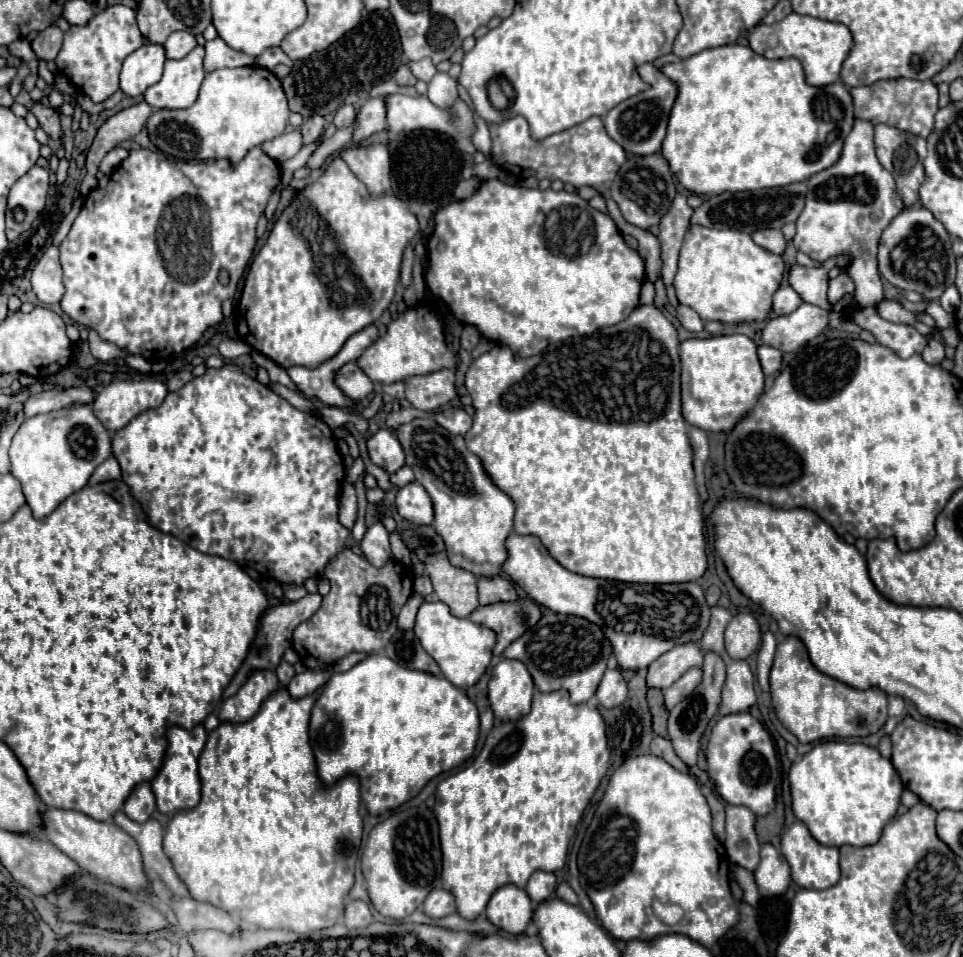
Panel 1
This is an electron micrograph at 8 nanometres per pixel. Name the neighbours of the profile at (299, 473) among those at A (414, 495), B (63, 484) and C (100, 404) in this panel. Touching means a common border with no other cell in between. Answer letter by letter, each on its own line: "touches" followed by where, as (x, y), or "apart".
A: apart
B: touches (111, 444)
C: touches (141, 413)

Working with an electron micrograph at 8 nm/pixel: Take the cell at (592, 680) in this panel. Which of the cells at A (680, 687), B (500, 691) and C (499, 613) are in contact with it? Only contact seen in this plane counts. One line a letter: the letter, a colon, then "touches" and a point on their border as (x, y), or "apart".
A: apart
B: touches (525, 665)
C: touches (521, 634)

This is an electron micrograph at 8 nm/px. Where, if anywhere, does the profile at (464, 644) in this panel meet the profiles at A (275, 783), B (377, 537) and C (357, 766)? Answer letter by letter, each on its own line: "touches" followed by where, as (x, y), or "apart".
A: apart
B: apart
C: touches (451, 682)

